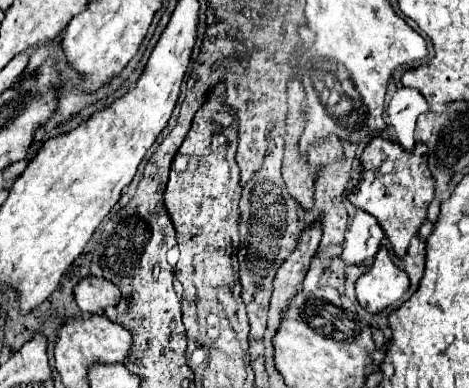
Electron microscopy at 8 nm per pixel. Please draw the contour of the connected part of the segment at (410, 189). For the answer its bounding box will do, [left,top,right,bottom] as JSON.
[348,136,434,258]

